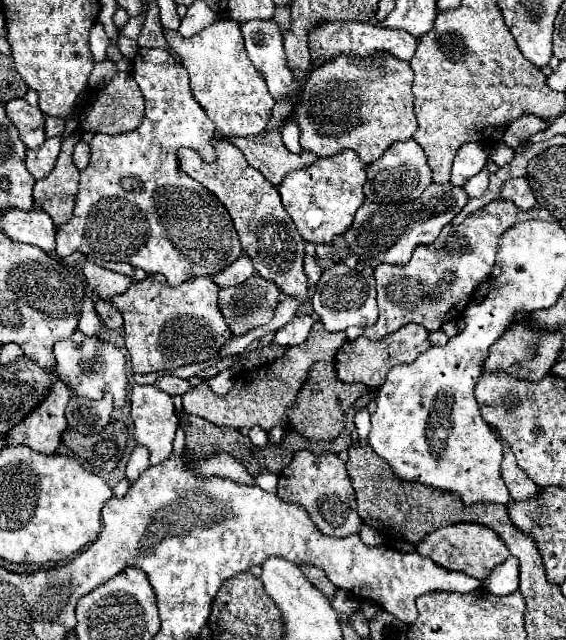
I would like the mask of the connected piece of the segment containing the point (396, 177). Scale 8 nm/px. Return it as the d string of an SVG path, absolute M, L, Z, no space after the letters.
M415 139L395 141L375 163L367 167L367 183L365 195L375 203L405 203L417 199L431 185L431 169L427 165L427 157L423 149L415 143Z

